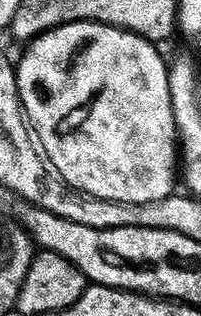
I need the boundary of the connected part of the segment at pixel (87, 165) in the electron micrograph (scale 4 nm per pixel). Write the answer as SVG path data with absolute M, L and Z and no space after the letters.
M92 21L65 24L50 38L47 48L41 42L31 43L22 66L20 64L22 72L30 72L33 68L72 68L70 88L66 88L66 92L70 92L70 100L66 100L64 110L50 112L52 118L48 123L58 124L70 108L78 107L86 96L94 96L94 132L90 132L90 128L82 128L82 132L74 132L74 136L50 136L50 132L38 135L37 139L46 148L56 169L60 170L70 187L80 186L80 194L83 190L90 190L90 196L101 200L147 204L171 195L176 185L170 181L170 164L180 164L180 133L174 121L172 72L169 67L166 69L166 60L158 53L159 45L124 28Z

